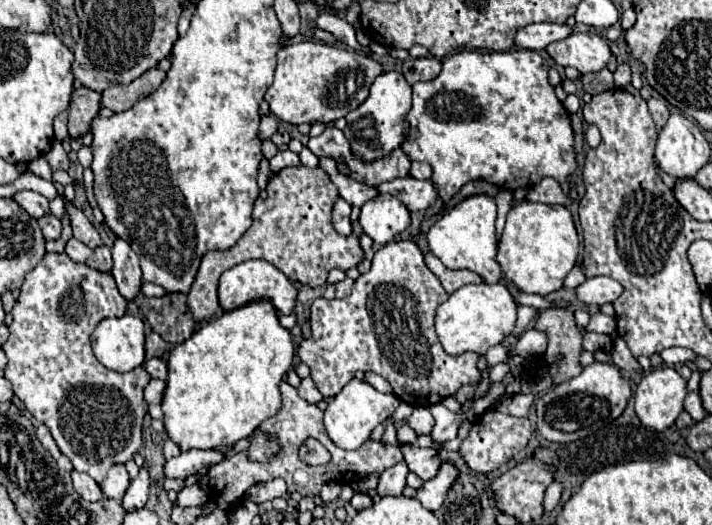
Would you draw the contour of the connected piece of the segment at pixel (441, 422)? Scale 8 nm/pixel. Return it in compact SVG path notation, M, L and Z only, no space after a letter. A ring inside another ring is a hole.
M436 403L430 407L434 419L436 419L436 425L430 433L430 437L436 441L436 443L446 443L446 441L452 441L456 439L458 435L458 427L462 423L462 411L460 413L452 413L448 411L442 403Z

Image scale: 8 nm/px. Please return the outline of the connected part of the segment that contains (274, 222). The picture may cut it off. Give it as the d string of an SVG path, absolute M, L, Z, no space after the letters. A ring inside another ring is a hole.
M284 167L274 173L266 187L268 199L254 205L254 223L242 235L242 239L226 251L208 251L202 257L196 281L188 293L188 307L194 313L196 321L208 321L220 313L218 303L218 279L224 271L244 263L248 259L264 259L276 265L290 281L320 287L326 283L332 269L348 271L364 259L360 249L359 236L363 230L355 221L352 223L352 235L340 235L332 225L332 209L338 201L338 187L332 183L330 175L322 167Z

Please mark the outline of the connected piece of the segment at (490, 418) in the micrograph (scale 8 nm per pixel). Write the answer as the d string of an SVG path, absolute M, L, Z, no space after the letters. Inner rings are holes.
M488 409L486 413L482 413L470 427L468 435L464 437L462 445L460 445L460 455L464 459L464 463L468 465L470 471L474 473L492 473L498 467L506 465L516 453L520 453L528 441L530 441L530 421L520 419L520 417L512 417L512 415L504 415L498 409Z

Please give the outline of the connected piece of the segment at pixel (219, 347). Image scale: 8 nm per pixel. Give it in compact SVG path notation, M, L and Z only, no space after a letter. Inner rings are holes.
M252 301L250 305L244 305L242 309L234 309L234 311L226 311L222 317L210 321L208 325L200 327L188 341L184 341L182 345L176 345L170 355L168 355L168 379L166 379L166 389L164 389L164 397L162 397L162 411L164 411L164 427L168 437L180 447L180 451L188 451L192 447L196 449L216 449L216 447L232 447L234 443L238 443L240 439L248 437L250 433L254 433L254 429L268 417L274 417L280 409L280 391L278 385L282 381L282 377L286 375L286 371L292 365L292 357L294 357L294 345L292 345L292 335L290 331L286 331L284 327L280 327L278 323L278 313L274 311L274 307L270 305L270 301Z

